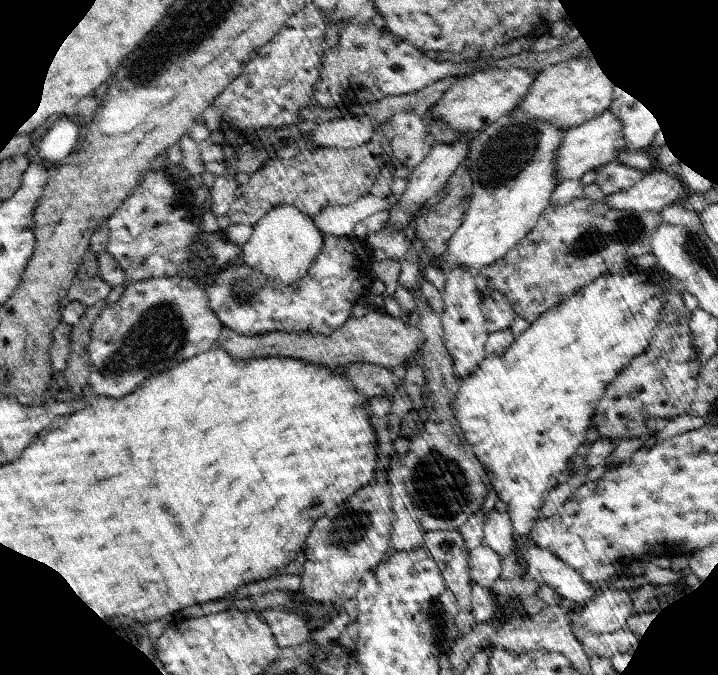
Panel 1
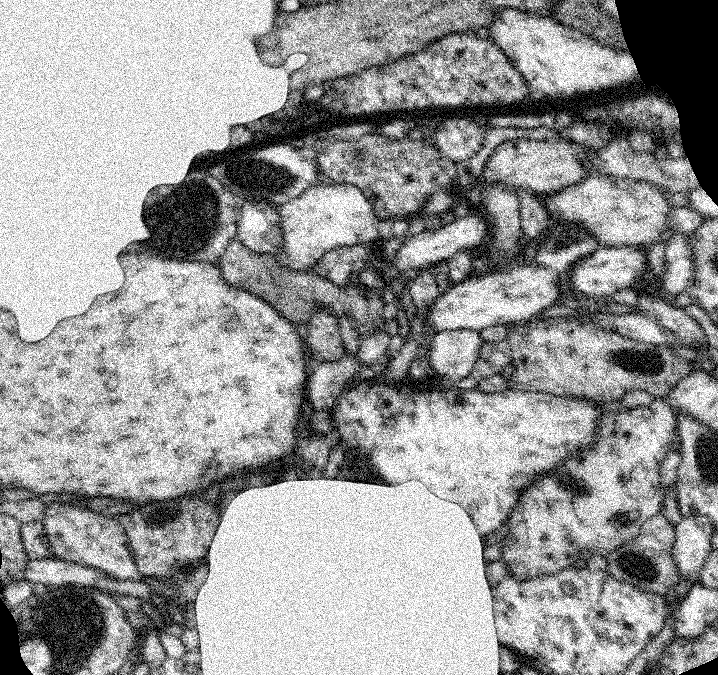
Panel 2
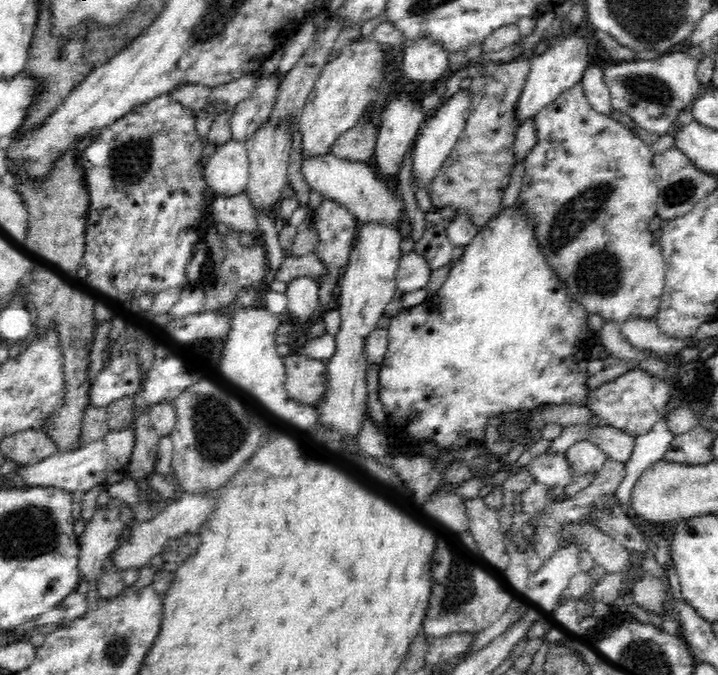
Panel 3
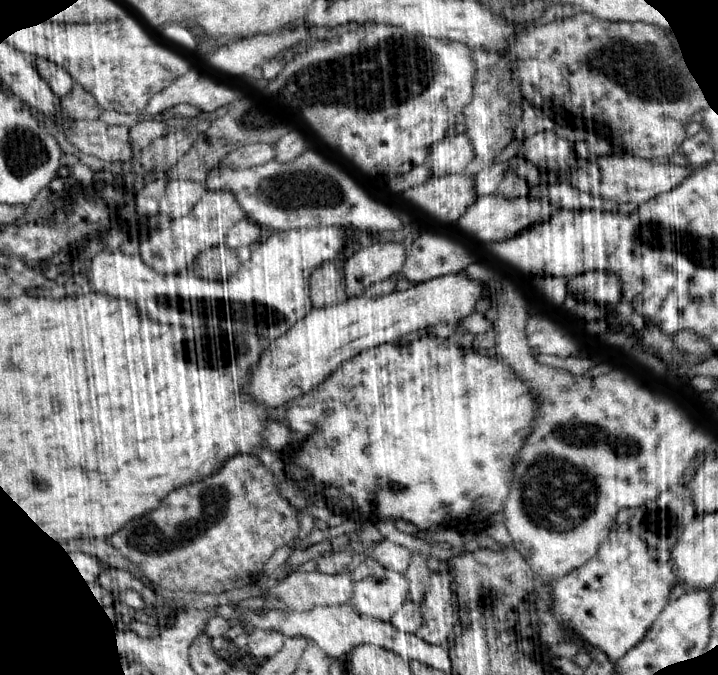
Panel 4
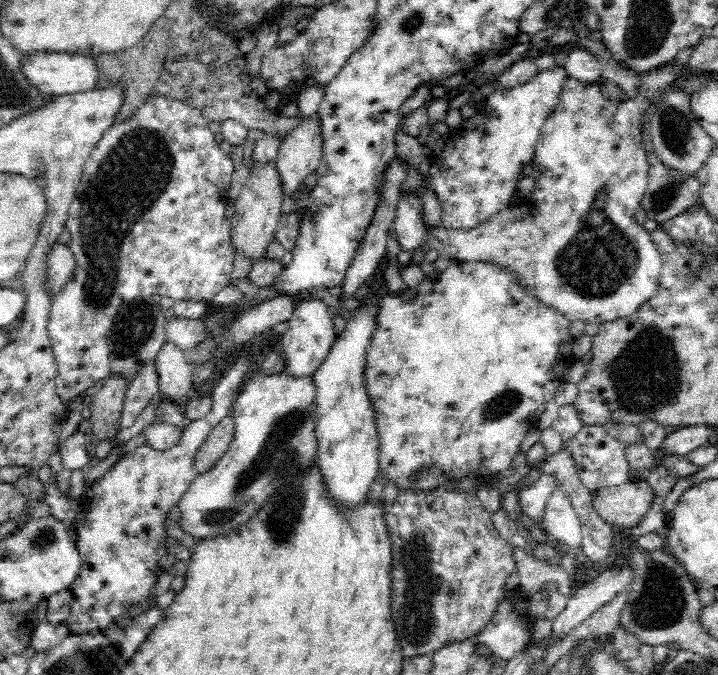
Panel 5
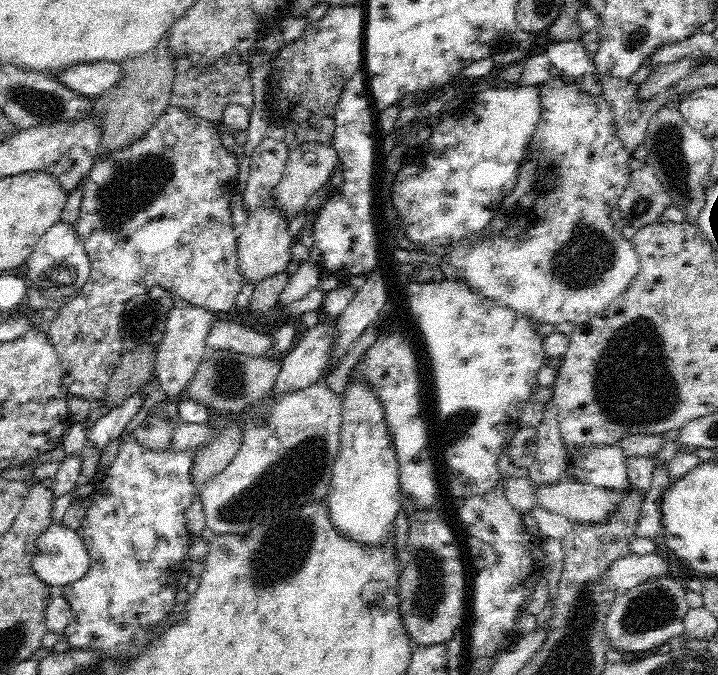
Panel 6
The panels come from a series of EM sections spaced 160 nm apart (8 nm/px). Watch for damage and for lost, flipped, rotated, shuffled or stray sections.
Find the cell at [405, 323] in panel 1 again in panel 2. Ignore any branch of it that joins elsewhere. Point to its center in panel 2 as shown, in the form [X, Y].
[297, 296]

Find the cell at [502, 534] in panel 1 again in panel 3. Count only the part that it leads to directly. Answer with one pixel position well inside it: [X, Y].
[618, 445]

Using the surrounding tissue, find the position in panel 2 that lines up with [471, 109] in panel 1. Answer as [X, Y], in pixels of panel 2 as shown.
[562, 171]

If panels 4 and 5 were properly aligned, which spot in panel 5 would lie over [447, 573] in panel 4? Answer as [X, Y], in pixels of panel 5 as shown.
[610, 389]

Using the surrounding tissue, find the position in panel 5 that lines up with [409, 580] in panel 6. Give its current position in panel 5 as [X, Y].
[391, 582]

